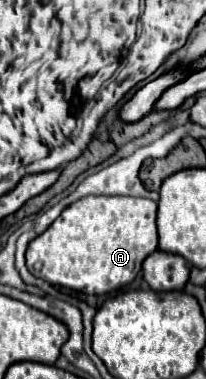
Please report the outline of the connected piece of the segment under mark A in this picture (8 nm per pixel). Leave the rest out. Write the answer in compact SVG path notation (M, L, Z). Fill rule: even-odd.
M86 196L70 204L44 234L30 242L26 266L52 286L108 294L130 284L154 250L158 250L156 202L132 196Z

